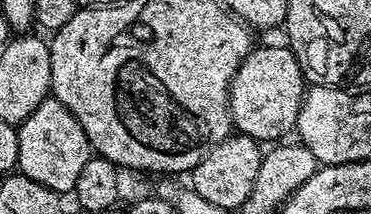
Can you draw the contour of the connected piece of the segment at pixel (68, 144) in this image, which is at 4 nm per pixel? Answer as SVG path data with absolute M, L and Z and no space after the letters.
M48 96L46 101L29 115L17 127L19 135L18 172L22 176L33 179L33 183L41 183L41 187L49 187L60 195L71 195L75 192L75 184L81 176L85 163L93 155L93 150L81 123L68 111L56 97Z

